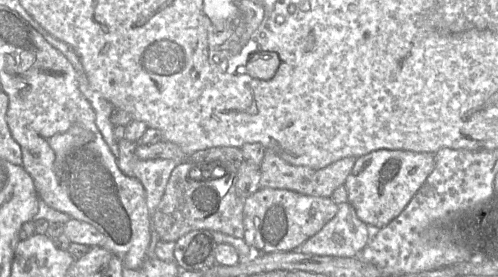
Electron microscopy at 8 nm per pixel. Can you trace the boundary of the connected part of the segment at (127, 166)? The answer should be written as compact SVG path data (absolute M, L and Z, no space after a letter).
M126 138L118 141L119 156L117 164L129 177L137 178L146 192L146 203L152 219L167 186L173 169L182 162L174 159L139 159L135 154L138 143Z

